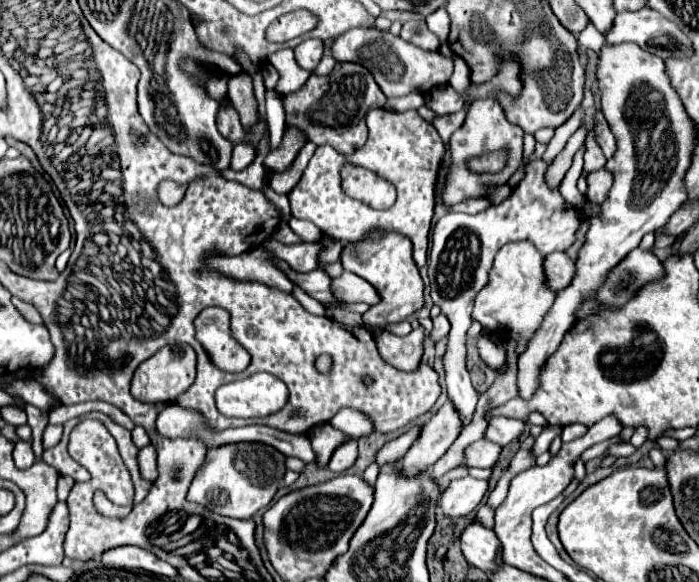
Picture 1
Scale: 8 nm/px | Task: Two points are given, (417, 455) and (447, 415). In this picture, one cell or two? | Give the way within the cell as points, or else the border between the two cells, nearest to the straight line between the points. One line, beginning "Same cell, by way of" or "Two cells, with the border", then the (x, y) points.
Same cell, by way of (430, 436)

